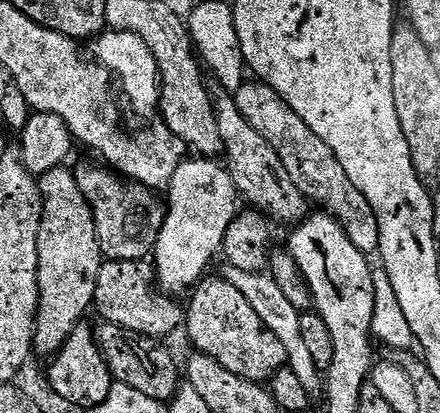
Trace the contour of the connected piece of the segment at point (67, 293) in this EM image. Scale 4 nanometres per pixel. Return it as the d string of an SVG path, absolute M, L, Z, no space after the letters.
M61 165L50 169L46 174L39 176L38 182L40 185L40 228L38 229L38 289L40 290L40 300L38 301L38 309L36 310L36 328L32 330L32 346L34 348L35 354L47 355L47 357L52 357L60 351L70 337L75 331L75 327L78 326L82 320L85 318L84 314L87 313L88 307L93 306L94 300L96 298L96 286L98 285L98 273L100 272L100 264L102 262L102 256L100 254L100 246L96 240L96 226L93 223L92 210L90 209L86 197L82 197L82 189L78 189L78 181L76 180L75 174L71 170L67 171L67 166Z

